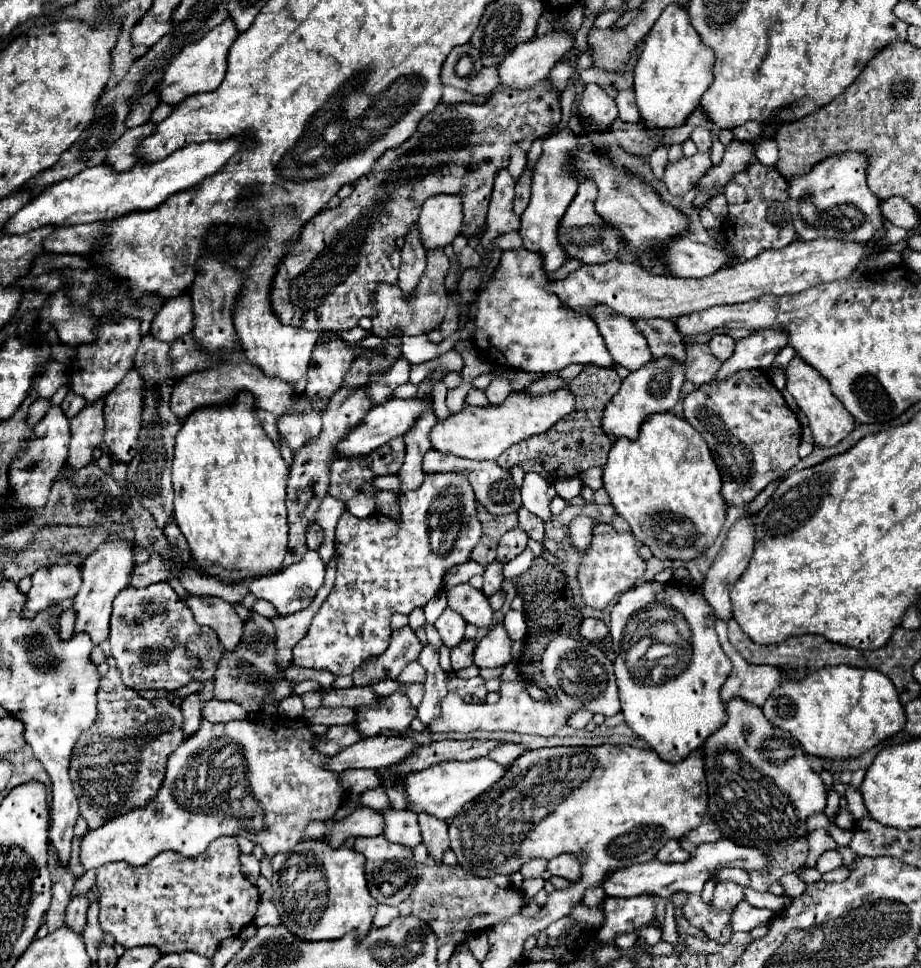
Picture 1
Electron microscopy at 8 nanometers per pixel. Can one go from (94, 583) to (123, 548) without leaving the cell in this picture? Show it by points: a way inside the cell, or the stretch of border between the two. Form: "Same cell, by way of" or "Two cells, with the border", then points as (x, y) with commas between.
Same cell, by way of (109, 565)

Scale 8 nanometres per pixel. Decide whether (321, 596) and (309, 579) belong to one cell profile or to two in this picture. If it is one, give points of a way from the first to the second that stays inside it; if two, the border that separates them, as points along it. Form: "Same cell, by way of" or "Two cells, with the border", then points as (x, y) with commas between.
Two cells, with the border (318, 590), (324, 584), (326, 576), (326, 567)

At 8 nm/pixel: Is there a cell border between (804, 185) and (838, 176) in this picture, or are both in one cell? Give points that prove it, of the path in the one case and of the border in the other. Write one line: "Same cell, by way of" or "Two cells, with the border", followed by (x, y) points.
Same cell, by way of (822, 182)

